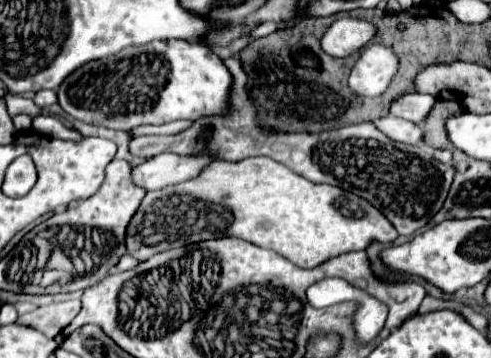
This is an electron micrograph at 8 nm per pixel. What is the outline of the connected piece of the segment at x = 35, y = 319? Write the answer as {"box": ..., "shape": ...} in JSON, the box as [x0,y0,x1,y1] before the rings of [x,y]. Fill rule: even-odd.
{"box":[17,301,81,338],"shape":[[[79,301],[52,303],[48,306],[41,306],[25,316],[17,318],[17,324],[35,328],[43,332],[47,338],[55,338],[65,326],[71,324],[71,320],[79,314],[81,304]]]}

